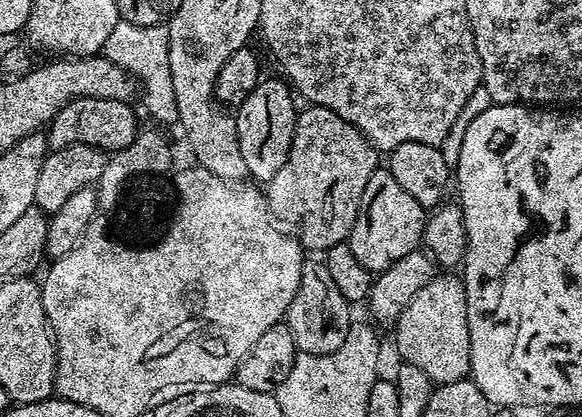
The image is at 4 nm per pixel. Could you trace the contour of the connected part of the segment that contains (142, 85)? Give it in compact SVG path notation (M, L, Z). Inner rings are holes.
M118 20L115 30L111 30L111 38L107 38L103 55L115 66L127 70L139 85L140 99L145 99L145 108L161 124L173 124L177 118L177 107L175 106L175 86L171 86L171 58L167 58L169 49L169 29L164 24L155 26L137 26L126 20Z

